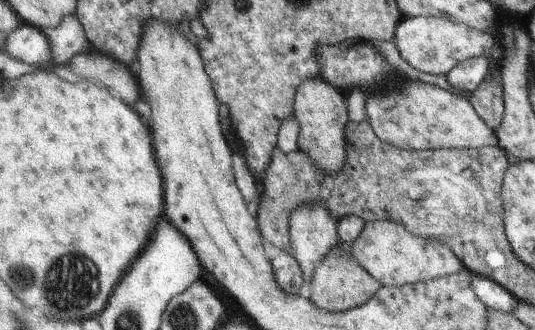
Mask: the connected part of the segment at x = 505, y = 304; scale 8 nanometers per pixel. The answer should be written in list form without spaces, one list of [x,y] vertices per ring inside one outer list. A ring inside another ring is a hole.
[[[472,273],[471,286],[475,288],[475,293],[479,295],[488,308],[502,311],[504,313],[510,313],[517,308],[519,300],[511,293],[505,290],[503,286],[500,286],[492,279],[483,277],[482,275],[476,275]]]

